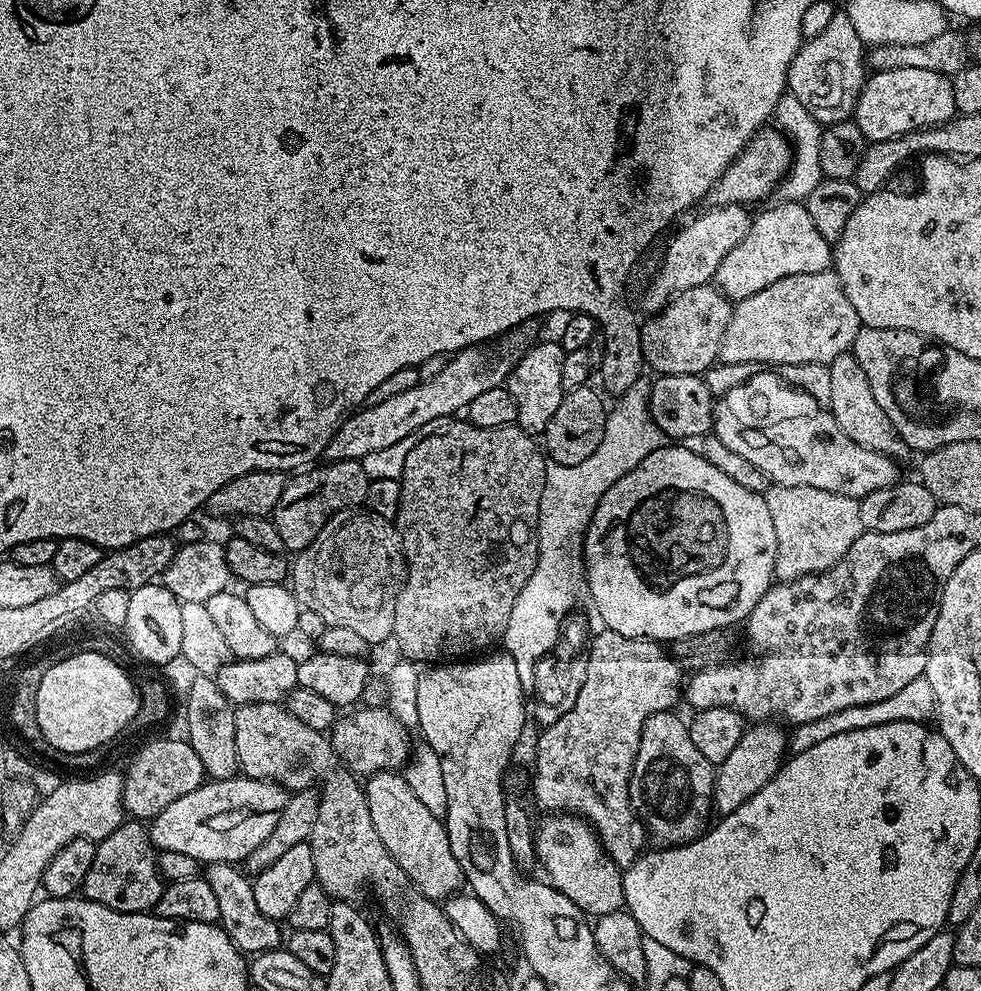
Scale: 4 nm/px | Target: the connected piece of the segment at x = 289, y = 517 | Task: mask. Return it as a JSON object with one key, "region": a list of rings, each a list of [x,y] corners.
{"region":[[[334,460],[324,462],[321,468],[316,467],[309,467],[289,479],[282,490],[282,498],[278,498],[278,506],[270,514],[274,526],[278,526],[278,534],[285,549],[292,554],[301,552],[303,548],[310,546],[310,542],[314,542],[318,530],[322,530],[329,516],[333,516],[341,508],[359,505],[368,493],[369,478],[361,461]]]}

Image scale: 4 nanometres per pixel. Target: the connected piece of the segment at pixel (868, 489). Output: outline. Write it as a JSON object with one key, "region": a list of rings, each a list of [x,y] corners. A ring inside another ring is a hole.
{"region":[[[756,370],[745,384],[736,384],[715,401],[712,432],[730,450],[754,462],[772,484],[814,486],[843,496],[862,497],[901,479],[899,463],[879,456],[866,446],[858,446],[838,426],[829,409],[823,408],[810,394],[791,388],[775,371]],[[757,412],[769,416],[769,424],[748,424],[748,415]]]}

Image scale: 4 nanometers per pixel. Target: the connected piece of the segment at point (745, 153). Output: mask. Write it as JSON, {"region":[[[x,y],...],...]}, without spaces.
{"region":[[[761,129],[727,168],[723,178],[712,187],[706,197],[711,205],[742,204],[750,206],[752,202],[758,202],[772,192],[775,193],[781,181],[791,171],[794,148],[791,141],[782,136],[779,129],[770,129]]]}

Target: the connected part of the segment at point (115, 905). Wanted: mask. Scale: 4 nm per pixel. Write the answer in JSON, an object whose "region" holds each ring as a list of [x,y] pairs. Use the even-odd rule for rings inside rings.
{"region":[[[125,822],[114,834],[96,844],[94,862],[82,885],[83,899],[93,900],[110,910],[119,912],[146,912],[155,909],[164,893],[165,879],[156,865],[158,852],[148,838],[148,829],[140,822]]]}

